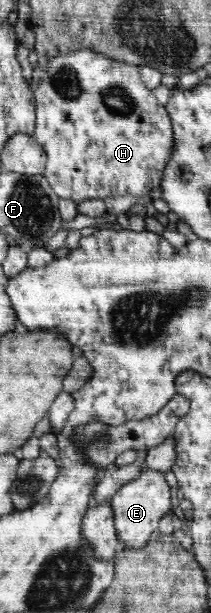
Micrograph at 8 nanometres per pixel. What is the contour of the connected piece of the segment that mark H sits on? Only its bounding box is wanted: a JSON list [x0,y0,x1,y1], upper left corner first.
[32,50,174,203]

